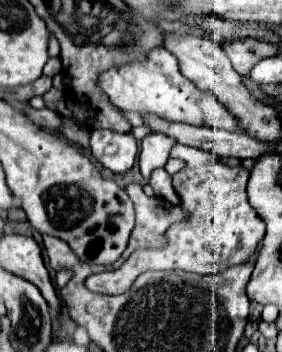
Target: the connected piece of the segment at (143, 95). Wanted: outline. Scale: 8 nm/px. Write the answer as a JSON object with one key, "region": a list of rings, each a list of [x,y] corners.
{"region":[[[164,47],[152,49],[144,61],[134,61],[132,65],[112,65],[112,69],[100,73],[98,87],[116,107],[122,109],[138,113],[148,111],[170,121],[184,121],[188,125],[208,125],[214,129],[236,131],[234,117],[212,95],[192,85],[192,81],[180,73],[176,57],[172,57],[172,53]]]}

